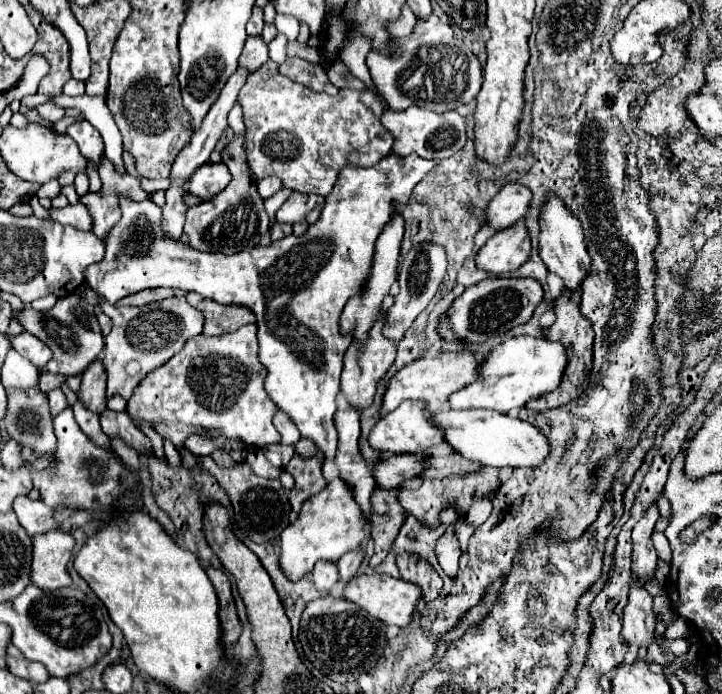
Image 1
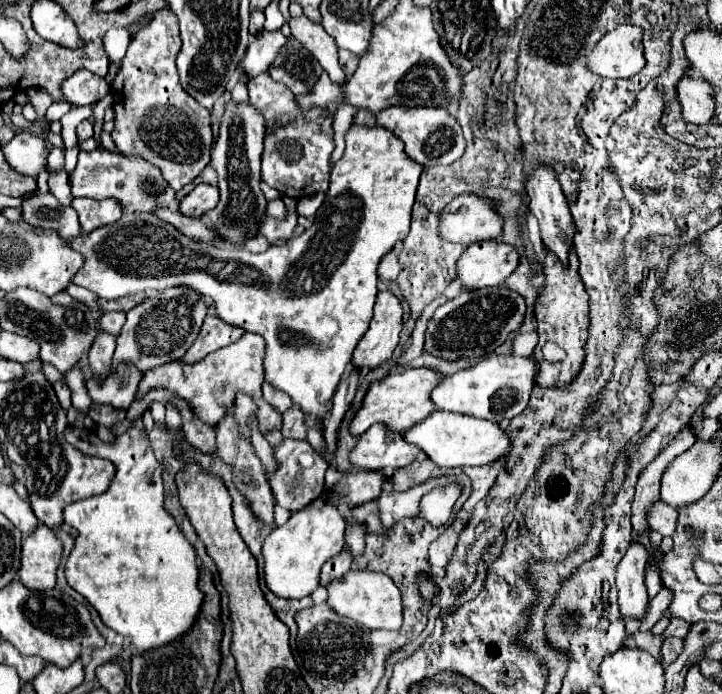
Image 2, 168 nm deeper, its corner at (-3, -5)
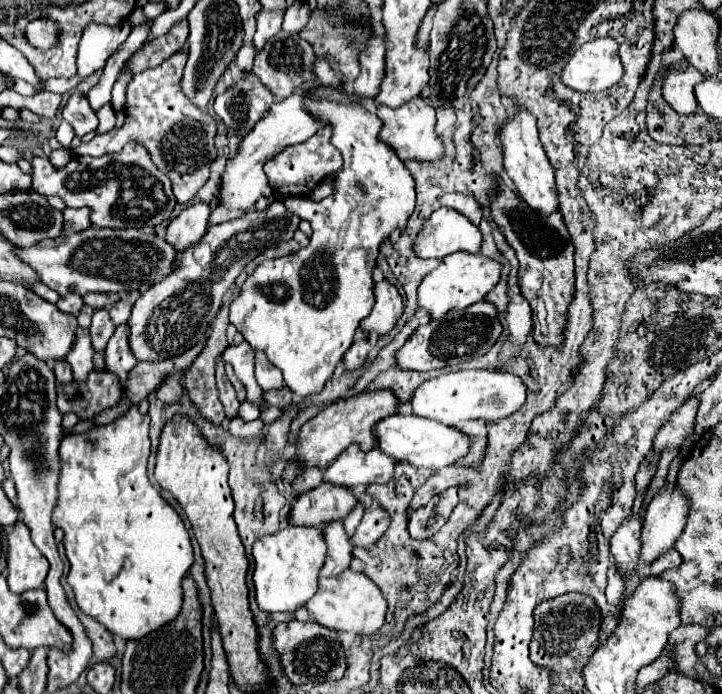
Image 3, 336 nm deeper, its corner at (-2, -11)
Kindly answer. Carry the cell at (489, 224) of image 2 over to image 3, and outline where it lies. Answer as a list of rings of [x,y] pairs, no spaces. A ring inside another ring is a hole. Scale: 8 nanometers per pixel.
[[[437,208],[415,238],[413,252],[419,258],[445,258],[453,252],[479,252],[481,232],[465,216],[451,208]]]

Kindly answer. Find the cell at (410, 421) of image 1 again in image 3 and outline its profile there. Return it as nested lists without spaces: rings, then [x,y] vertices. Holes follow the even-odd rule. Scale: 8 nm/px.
[[[357,444],[345,448],[325,470],[323,482],[343,488],[367,486],[367,484],[385,484],[393,478],[395,460],[391,456],[375,450],[361,452]]]

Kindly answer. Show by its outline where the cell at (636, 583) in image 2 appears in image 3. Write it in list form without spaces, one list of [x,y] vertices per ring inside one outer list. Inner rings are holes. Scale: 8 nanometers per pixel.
[[[633,514],[627,516],[623,524],[619,524],[619,528],[611,538],[611,558],[619,566],[621,574],[627,574],[637,566],[637,556],[641,548],[639,534],[641,534],[641,520],[637,514]]]

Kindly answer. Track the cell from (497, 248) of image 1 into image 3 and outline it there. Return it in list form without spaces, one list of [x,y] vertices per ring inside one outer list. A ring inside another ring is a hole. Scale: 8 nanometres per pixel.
[[[455,252],[443,258],[441,264],[423,278],[423,282],[417,288],[417,306],[419,310],[425,310],[431,320],[441,320],[453,308],[463,310],[479,302],[499,282],[499,272],[501,264],[491,258],[485,258],[481,254]]]

